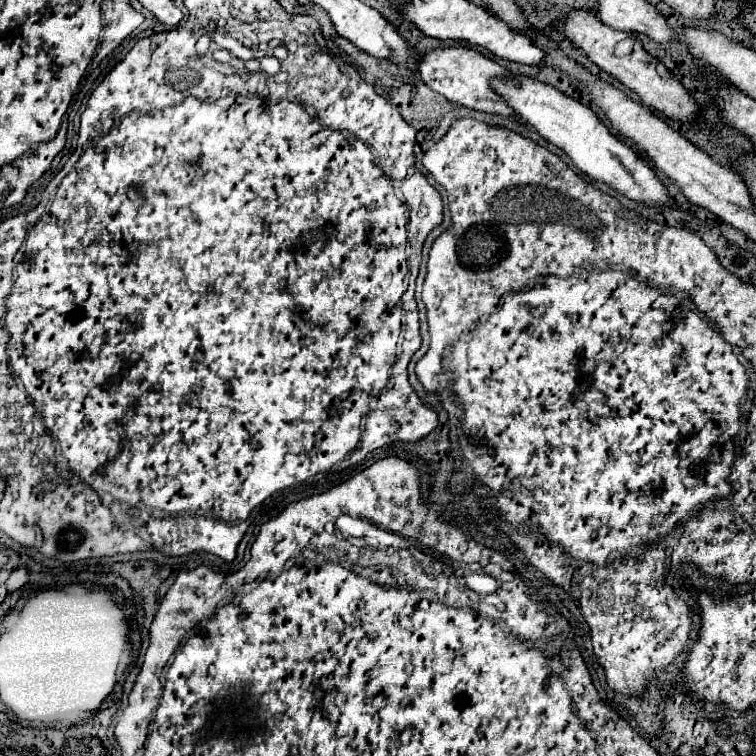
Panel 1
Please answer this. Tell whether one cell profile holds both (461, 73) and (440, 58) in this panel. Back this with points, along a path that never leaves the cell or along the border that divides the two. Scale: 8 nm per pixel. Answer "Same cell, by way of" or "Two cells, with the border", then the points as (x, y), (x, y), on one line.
Same cell, by way of (451, 69)

